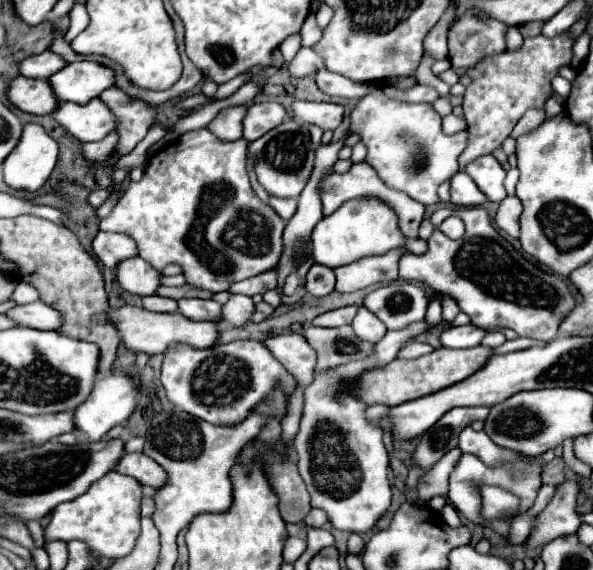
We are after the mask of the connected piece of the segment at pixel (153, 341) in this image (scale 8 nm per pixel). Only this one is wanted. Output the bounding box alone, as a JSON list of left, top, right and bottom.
[106,305,218,357]

